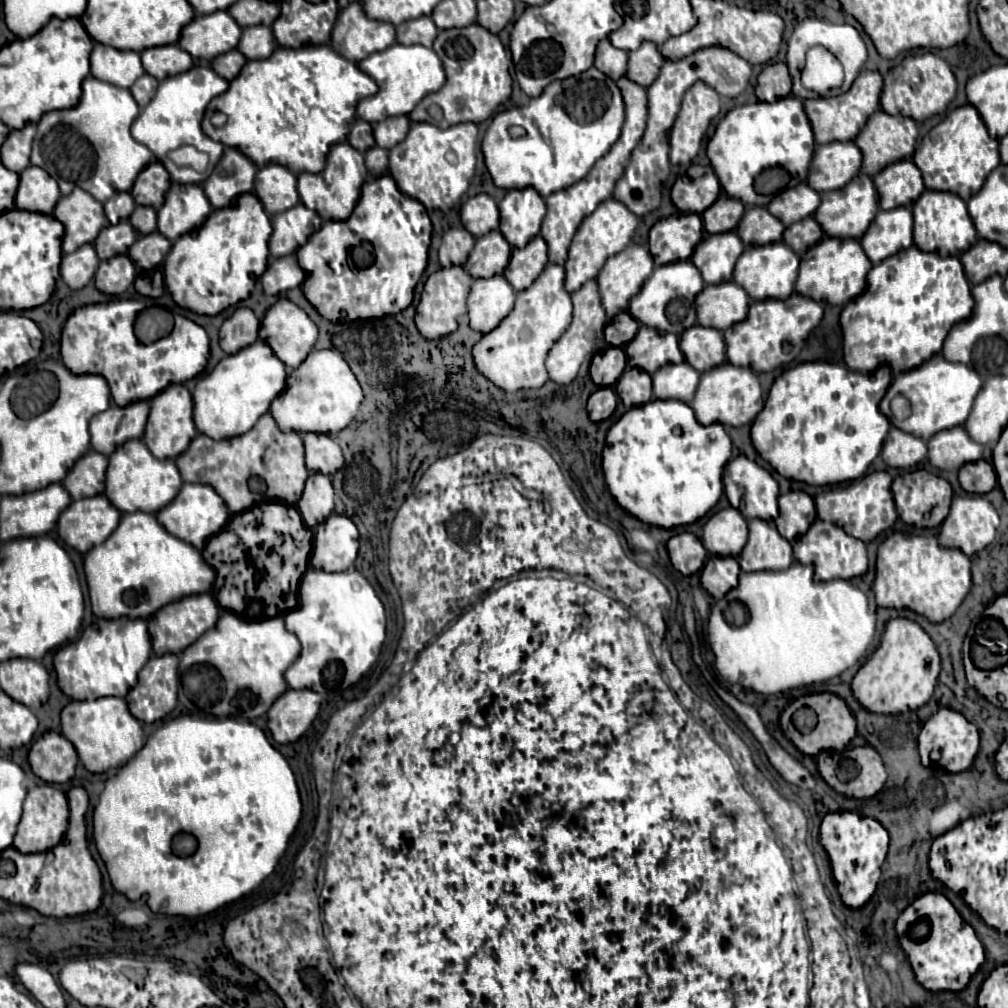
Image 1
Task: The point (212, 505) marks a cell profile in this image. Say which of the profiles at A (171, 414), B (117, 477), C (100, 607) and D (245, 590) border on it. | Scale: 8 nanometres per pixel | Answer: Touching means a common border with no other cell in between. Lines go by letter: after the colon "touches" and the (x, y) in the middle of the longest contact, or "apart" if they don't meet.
A: apart
B: touches (172, 500)
C: touches (176, 535)
D: touches (217, 533)

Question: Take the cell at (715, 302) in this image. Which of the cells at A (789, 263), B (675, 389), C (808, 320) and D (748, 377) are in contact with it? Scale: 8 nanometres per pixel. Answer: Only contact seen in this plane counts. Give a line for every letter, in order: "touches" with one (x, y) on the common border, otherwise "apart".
A: touches (742, 289)
B: apart
C: touches (740, 320)
D: apart

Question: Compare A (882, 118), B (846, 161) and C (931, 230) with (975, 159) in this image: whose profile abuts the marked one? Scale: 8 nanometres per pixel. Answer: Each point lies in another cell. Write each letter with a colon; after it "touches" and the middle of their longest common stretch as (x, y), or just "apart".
A: touches (916, 148)
B: apart
C: touches (949, 192)

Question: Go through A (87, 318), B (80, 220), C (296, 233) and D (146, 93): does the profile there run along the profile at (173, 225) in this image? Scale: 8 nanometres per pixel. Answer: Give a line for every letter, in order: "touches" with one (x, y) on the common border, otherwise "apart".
A: apart
B: apart
C: apart
D: apart

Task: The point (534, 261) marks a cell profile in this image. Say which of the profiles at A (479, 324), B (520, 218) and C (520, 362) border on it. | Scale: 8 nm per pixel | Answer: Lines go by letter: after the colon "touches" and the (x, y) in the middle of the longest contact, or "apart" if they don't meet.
A: touches (509, 282)
B: touches (527, 243)
C: touches (534, 280)

